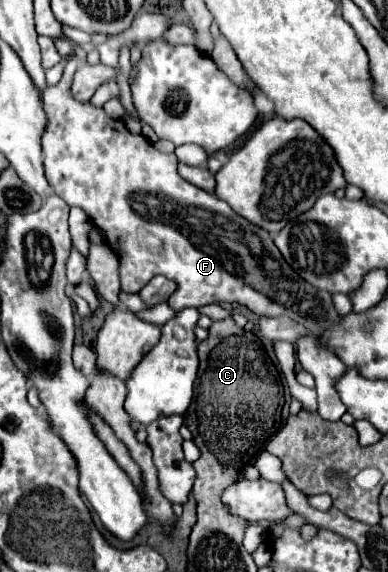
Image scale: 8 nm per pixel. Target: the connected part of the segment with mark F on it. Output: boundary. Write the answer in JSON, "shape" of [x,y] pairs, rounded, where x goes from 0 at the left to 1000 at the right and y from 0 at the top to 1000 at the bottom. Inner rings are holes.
{"shape":[[[170,114],[170,121],[165,121],[165,135],[155,138],[155,145],[139,149],[139,152],[119,152],[119,159],[108,163],[113,191],[119,191],[119,201],[124,201],[124,226],[119,226],[113,240],[108,240],[119,313],[134,320],[139,337],[144,337],[149,344],[160,344],[175,358],[211,362],[211,365],[222,369],[222,376],[237,383],[237,390],[242,390],[253,400],[263,400],[263,407],[273,411],[273,425],[289,432],[289,439],[299,439],[304,456],[309,456],[309,498],[314,498],[314,509],[325,509],[325,512],[356,512],[392,484],[423,481],[423,484],[433,484],[438,491],[454,495],[454,509],[448,509],[448,512],[438,516],[438,523],[433,523],[433,533],[438,533],[448,544],[469,544],[469,540],[479,540],[485,533],[510,533],[510,537],[521,537],[521,533],[536,533],[536,530],[567,530],[567,526],[603,530],[603,526],[608,526],[613,533],[634,533],[644,544],[655,544],[655,547],[665,547],[665,551],[675,551],[675,554],[722,554],[722,551],[742,551],[742,554],[758,558],[758,561],[778,561],[778,568],[799,568],[799,575],[814,575],[814,572],[820,572],[820,575],[840,575],[840,568],[856,568],[861,561],[871,561],[876,551],[866,547],[866,540],[861,540],[861,533],[856,533],[851,512],[840,512],[840,509],[830,509],[830,505],[814,505],[814,502],[799,502],[799,495],[778,491],[778,484],[727,453],[727,442],[711,435],[711,428],[706,428],[706,421],[696,418],[691,404],[680,404],[680,400],[649,393],[644,386],[634,386],[629,379],[619,379],[613,372],[603,372],[598,362],[593,362],[588,355],[577,355],[572,348],[562,348],[552,337],[531,337],[531,334],[510,330],[505,323],[474,316],[474,313],[459,306],[459,299],[454,299],[459,278],[454,278],[448,267],[438,267],[438,271],[433,271],[433,267],[412,267],[412,264],[397,260],[397,257],[387,253],[387,247],[376,247],[366,236],[340,236],[340,233],[325,226],[325,219],[320,219],[314,208],[284,208],[284,205],[268,198],[268,191],[253,191],[253,187],[237,187],[232,180],[211,180],[211,177],[191,173],[186,163],[180,163],[180,142],[186,142],[186,135],[170,135],[170,124],[180,124],[175,114]],[[814,537],[825,537],[825,540],[835,544],[835,554],[814,554],[814,551],[804,547],[804,540],[814,540]]]}

